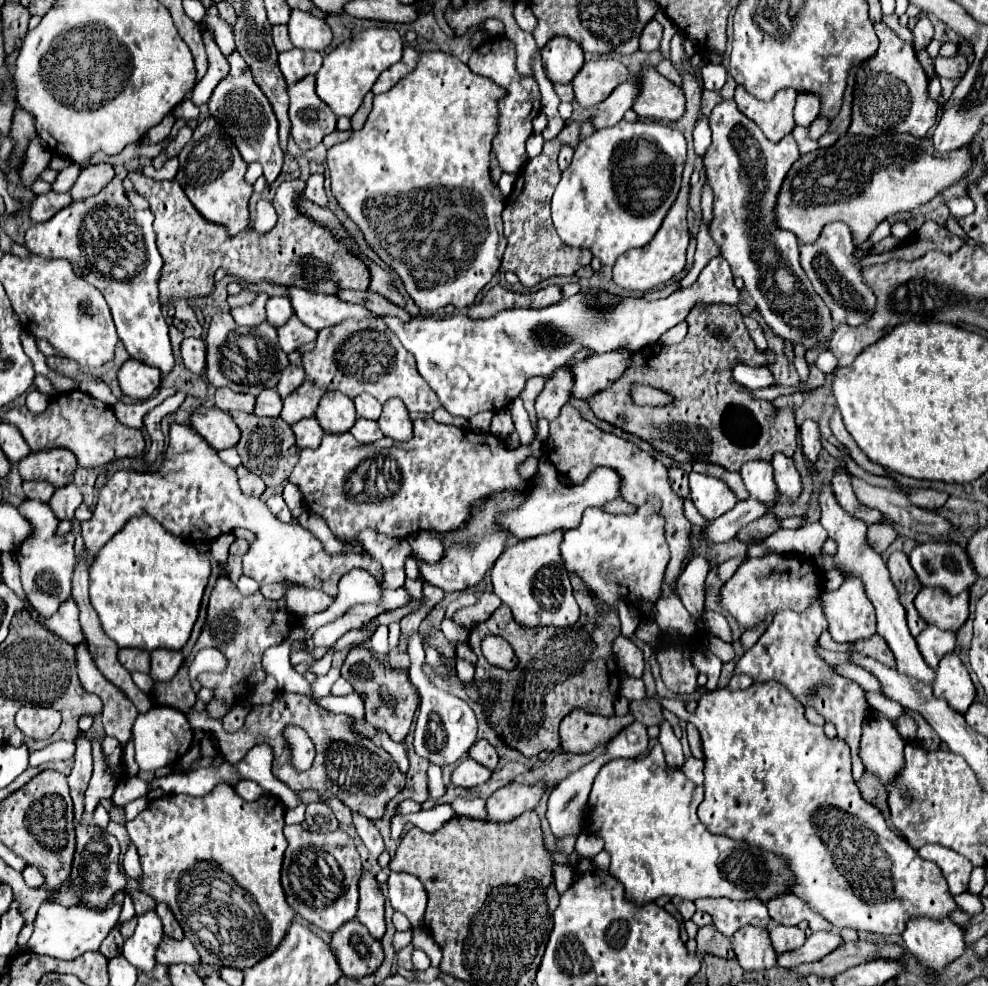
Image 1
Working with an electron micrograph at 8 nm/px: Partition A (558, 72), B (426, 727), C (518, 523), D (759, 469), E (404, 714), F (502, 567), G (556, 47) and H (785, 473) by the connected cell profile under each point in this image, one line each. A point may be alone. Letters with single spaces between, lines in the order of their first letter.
A G
B
C
D
E
F
H

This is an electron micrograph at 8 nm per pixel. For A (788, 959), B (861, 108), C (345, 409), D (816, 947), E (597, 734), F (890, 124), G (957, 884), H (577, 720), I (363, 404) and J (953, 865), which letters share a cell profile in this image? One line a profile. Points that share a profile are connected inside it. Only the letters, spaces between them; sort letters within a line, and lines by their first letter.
A D
B F
C
E H
G J
I

